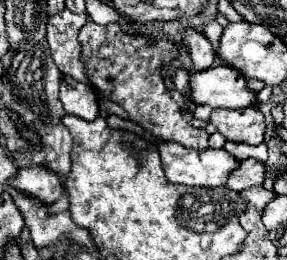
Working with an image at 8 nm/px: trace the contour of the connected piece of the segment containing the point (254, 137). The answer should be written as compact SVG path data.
M256 108L242 110L214 110L210 114L210 122L218 128L226 140L244 142L244 144L260 144L264 140L264 114Z

